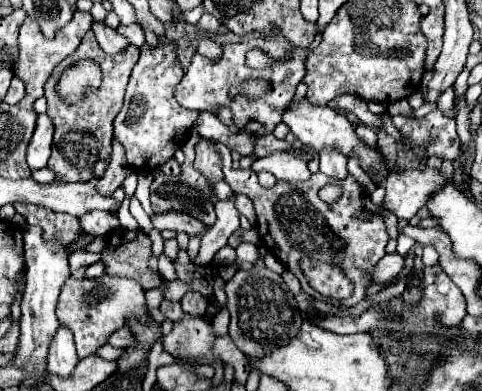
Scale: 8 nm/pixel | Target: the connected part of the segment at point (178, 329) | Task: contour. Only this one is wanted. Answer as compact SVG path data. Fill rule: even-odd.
M185 315L181 323L175 323L171 333L163 337L163 347L175 359L195 359L205 357L213 361L213 347L215 335L211 323L205 317L191 317Z

